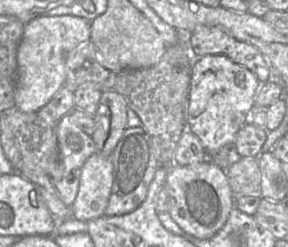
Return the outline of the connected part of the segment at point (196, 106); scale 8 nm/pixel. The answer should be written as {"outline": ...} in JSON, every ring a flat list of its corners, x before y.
{"outline":[[208,54,193,60,187,130,198,137,207,154,234,145,238,131,250,120,260,84,252,71,225,55]]}

